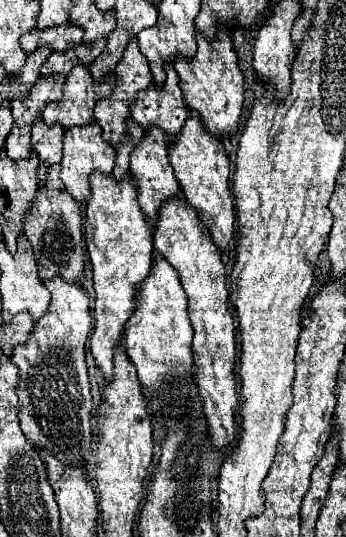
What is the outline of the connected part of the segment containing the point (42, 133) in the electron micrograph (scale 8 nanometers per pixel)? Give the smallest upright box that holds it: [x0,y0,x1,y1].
[31,118,63,166]

